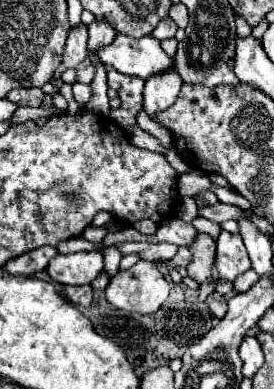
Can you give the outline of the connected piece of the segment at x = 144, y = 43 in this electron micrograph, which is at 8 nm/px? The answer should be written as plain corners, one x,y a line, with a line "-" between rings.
116,35
112,45
98,51
98,57
106,67
124,75
136,75
144,81
152,75
174,69
174,59
168,57
162,51
160,41
150,35
144,39

